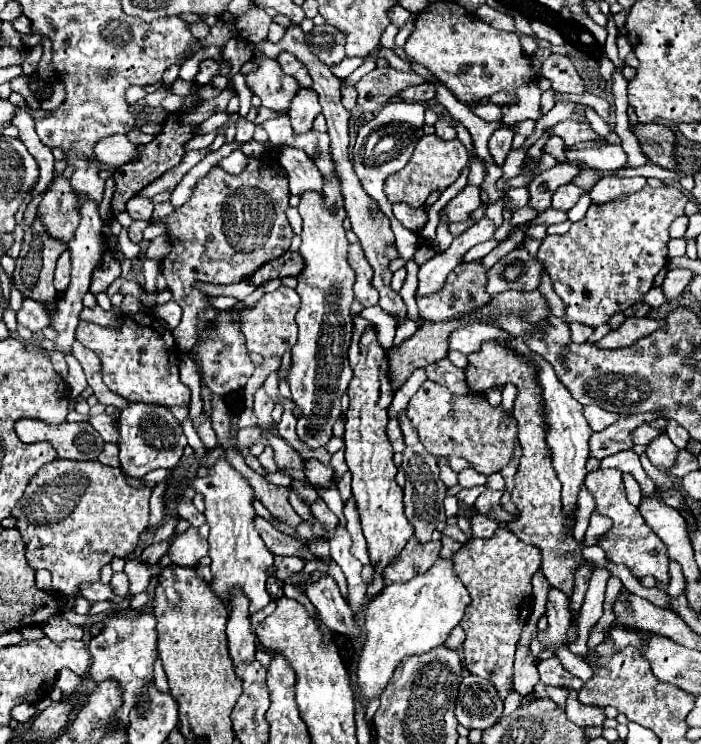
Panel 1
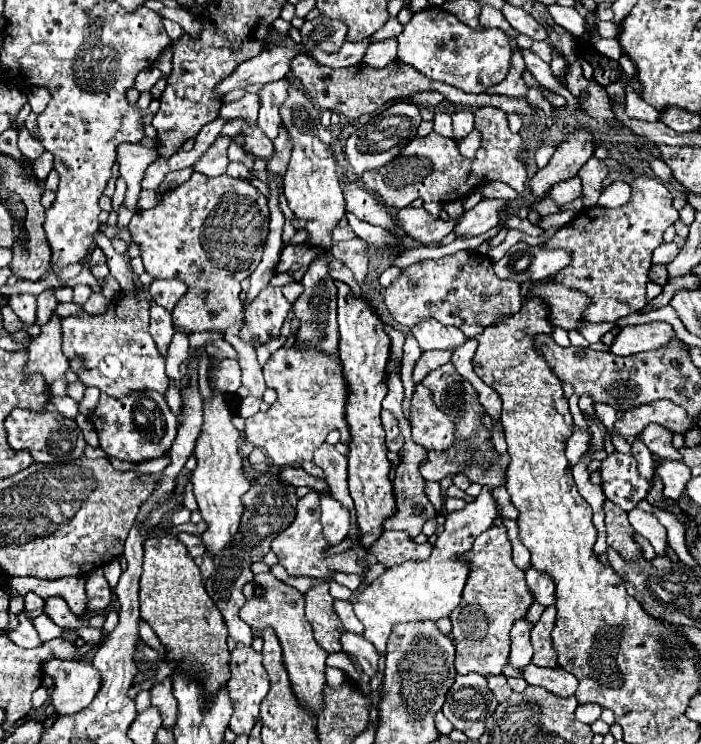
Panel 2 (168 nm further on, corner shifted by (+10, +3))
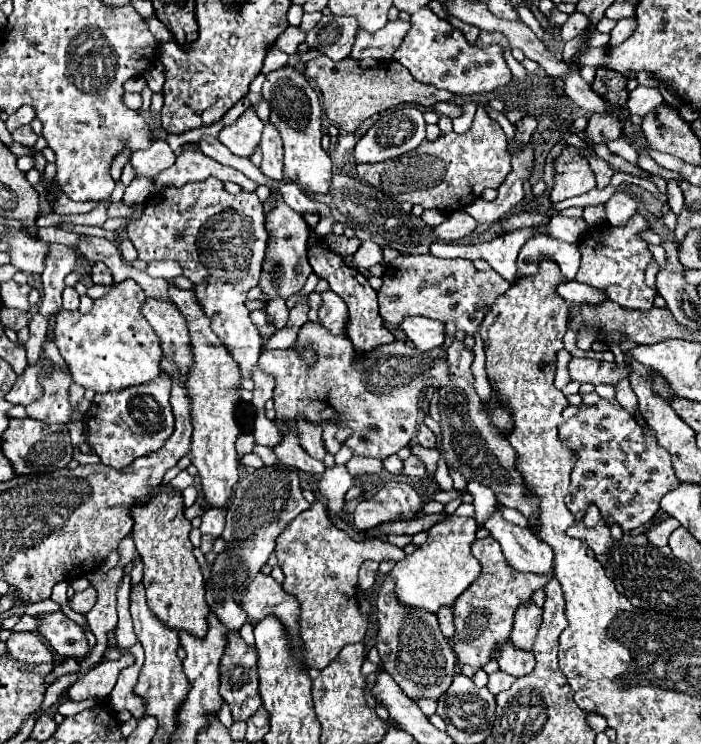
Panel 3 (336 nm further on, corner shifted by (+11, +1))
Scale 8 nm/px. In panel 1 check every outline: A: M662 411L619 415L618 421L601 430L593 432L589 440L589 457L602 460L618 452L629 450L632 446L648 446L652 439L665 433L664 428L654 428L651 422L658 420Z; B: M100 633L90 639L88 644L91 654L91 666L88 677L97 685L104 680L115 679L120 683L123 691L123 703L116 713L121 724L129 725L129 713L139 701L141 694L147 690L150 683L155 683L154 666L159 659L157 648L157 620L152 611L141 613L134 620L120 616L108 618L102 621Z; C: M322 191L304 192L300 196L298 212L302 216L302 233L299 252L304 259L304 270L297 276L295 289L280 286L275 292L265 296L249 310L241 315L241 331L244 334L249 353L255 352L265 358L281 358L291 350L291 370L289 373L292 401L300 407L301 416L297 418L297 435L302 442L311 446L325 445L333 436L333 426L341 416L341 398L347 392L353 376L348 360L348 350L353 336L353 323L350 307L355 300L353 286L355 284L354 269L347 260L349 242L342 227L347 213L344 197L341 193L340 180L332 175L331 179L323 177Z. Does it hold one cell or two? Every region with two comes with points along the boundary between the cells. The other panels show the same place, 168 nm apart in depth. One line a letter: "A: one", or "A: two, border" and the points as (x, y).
A: two, border (648, 425), (640, 425), (631, 434), (631, 439), (634, 443)
B: one
C: two, border (295, 288), (300, 303), (294, 317), (297, 326), (296, 341), (291, 349)

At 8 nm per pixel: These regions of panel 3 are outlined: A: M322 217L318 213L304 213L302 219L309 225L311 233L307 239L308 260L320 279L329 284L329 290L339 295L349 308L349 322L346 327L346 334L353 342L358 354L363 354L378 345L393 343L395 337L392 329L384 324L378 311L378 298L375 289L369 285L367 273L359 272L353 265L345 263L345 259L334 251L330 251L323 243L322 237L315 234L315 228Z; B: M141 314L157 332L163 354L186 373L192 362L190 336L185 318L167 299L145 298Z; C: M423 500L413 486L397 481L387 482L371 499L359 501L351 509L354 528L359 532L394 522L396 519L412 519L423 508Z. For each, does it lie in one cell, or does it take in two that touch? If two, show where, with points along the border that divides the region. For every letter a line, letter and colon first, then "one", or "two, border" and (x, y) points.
A: one
B: one
C: one

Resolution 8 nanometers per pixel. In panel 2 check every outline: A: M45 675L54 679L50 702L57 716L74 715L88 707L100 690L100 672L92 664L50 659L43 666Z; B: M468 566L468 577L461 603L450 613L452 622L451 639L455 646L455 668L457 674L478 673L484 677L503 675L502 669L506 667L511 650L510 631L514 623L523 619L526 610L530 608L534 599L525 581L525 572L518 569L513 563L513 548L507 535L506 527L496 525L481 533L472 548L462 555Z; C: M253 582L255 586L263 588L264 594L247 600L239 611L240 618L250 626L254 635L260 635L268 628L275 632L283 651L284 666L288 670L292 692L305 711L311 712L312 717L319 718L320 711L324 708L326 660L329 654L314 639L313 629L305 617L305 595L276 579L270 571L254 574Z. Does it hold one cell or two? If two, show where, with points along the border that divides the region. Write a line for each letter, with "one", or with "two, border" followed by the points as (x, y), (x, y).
A: one
B: one
C: one

